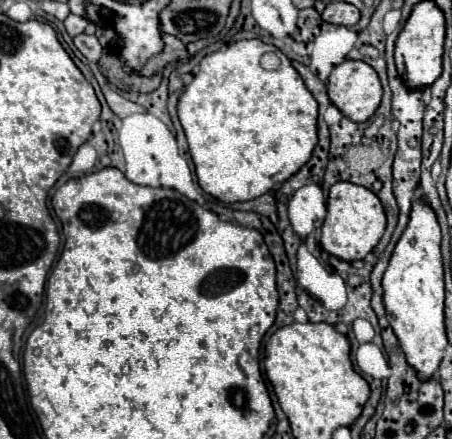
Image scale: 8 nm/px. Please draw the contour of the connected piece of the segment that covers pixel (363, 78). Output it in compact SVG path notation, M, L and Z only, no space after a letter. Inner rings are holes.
M344 60L328 78L328 96L346 118L366 122L382 100L380 78L366 62Z

